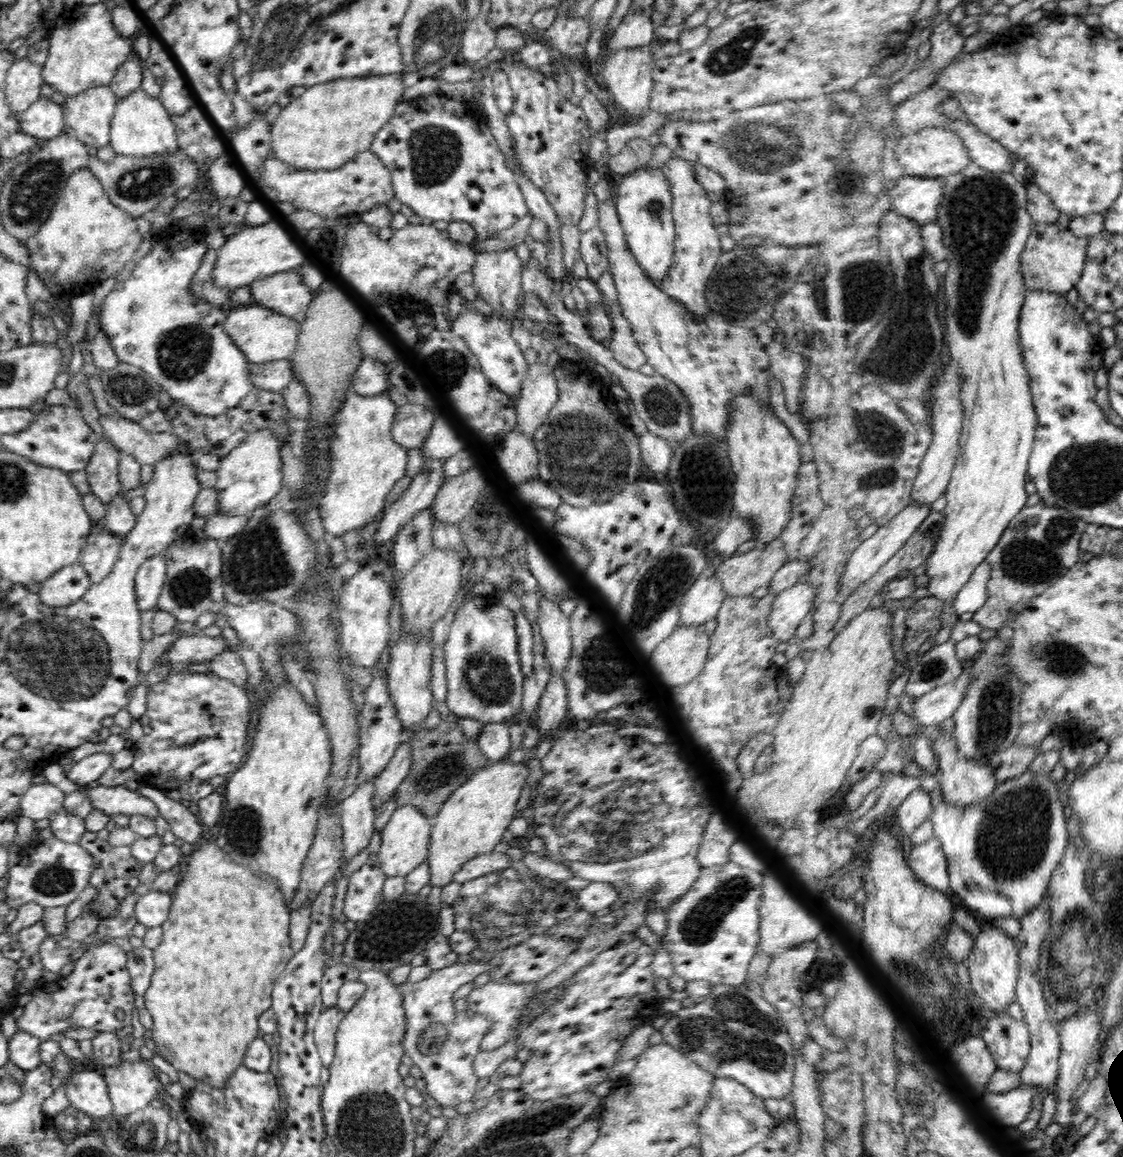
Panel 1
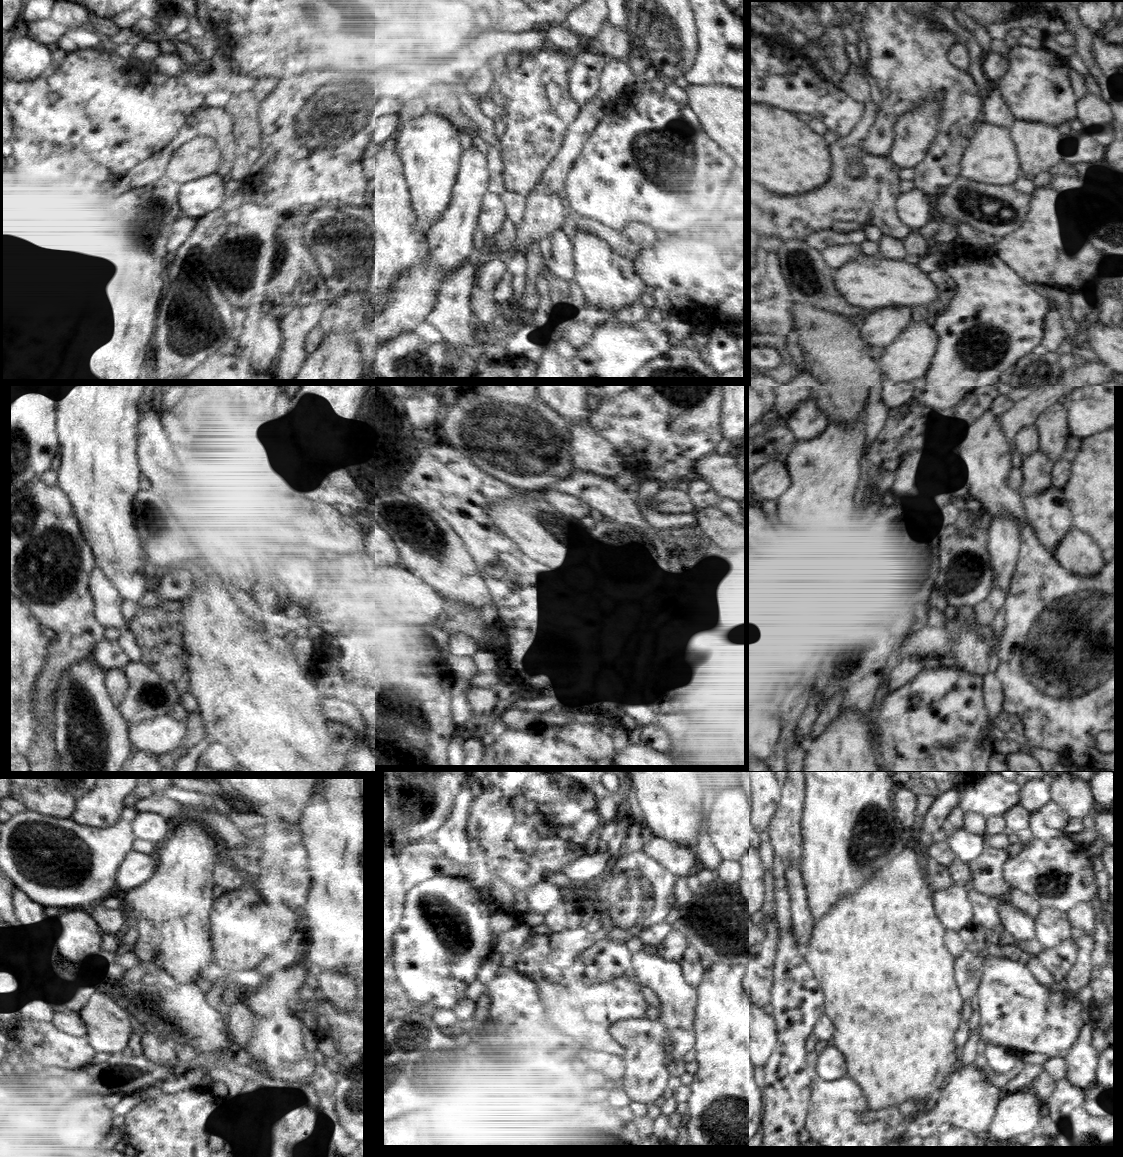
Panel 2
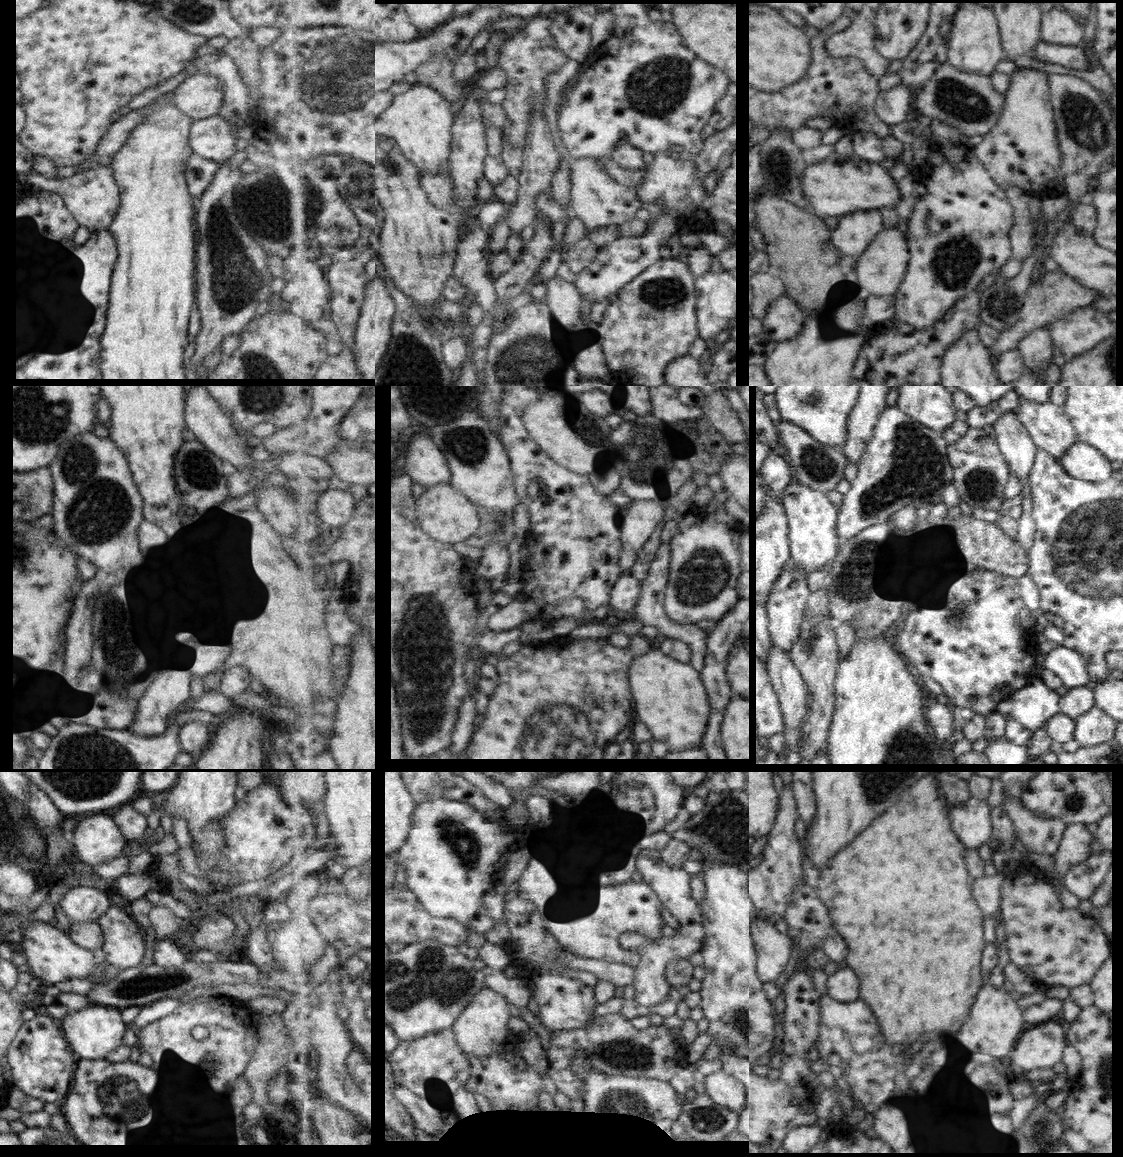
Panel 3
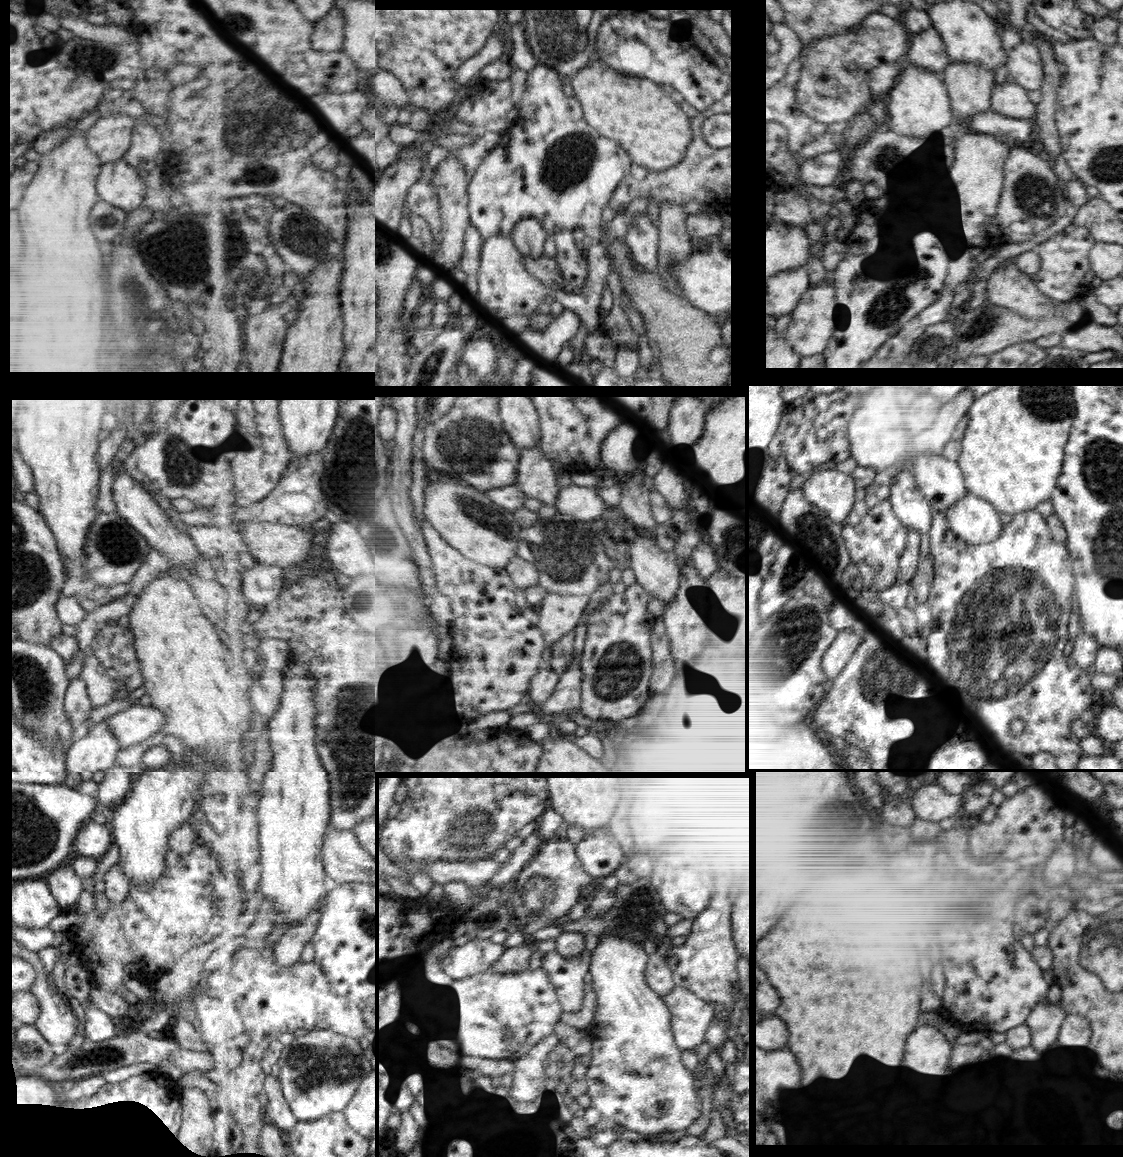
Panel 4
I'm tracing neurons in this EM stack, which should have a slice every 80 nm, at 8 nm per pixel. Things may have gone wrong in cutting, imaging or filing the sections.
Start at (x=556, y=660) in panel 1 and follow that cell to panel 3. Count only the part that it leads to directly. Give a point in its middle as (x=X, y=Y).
(x=645, y=516)

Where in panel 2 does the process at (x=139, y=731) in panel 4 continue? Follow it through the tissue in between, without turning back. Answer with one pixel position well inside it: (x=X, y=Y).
(x=160, y=735)

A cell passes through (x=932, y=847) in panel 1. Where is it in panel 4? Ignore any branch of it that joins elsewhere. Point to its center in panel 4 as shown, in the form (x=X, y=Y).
(x=93, y=840)

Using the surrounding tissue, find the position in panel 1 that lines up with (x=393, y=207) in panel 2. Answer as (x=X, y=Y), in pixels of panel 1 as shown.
(x=686, y=253)

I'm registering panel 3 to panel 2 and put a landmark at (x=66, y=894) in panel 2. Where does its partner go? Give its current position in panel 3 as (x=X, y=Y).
(x=93, y=801)

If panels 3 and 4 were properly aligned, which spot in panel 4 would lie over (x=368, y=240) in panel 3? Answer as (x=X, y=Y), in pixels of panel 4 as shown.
(x=291, y=290)

